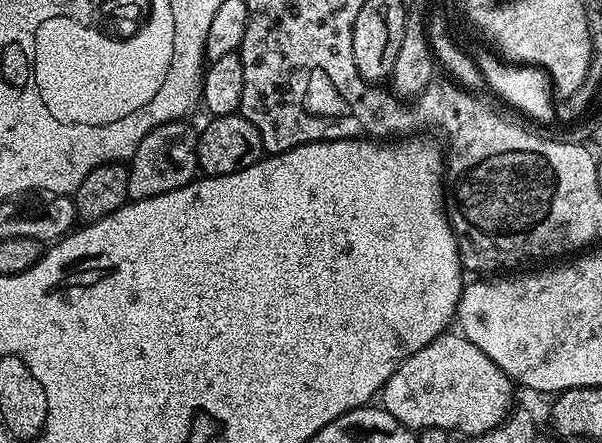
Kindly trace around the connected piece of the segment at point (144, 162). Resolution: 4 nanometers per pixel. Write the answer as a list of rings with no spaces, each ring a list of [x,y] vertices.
[[[180,120],[178,122],[166,122],[157,128],[153,128],[145,136],[145,140],[141,140],[141,144],[137,144],[135,155],[129,159],[127,166],[127,175],[129,176],[129,192],[128,199],[145,200],[153,196],[161,196],[165,192],[173,192],[177,188],[181,188],[185,184],[195,181],[197,177],[197,144],[199,143],[199,135],[196,127],[190,126],[190,121]]]

